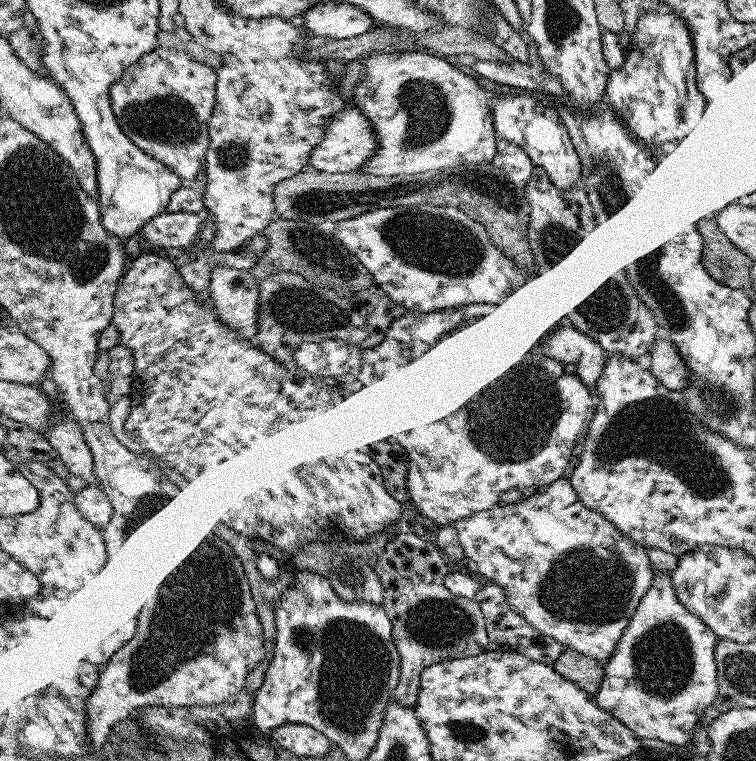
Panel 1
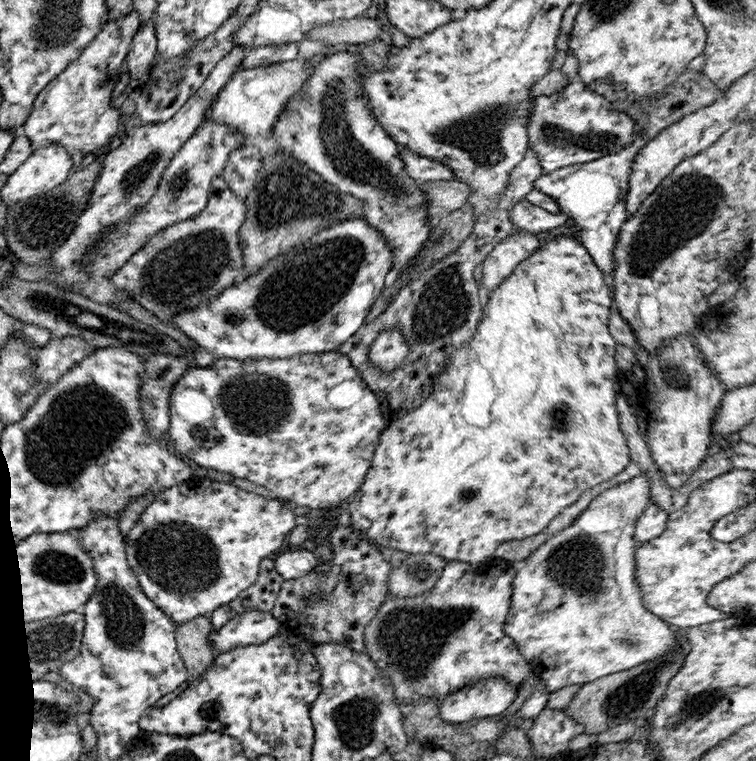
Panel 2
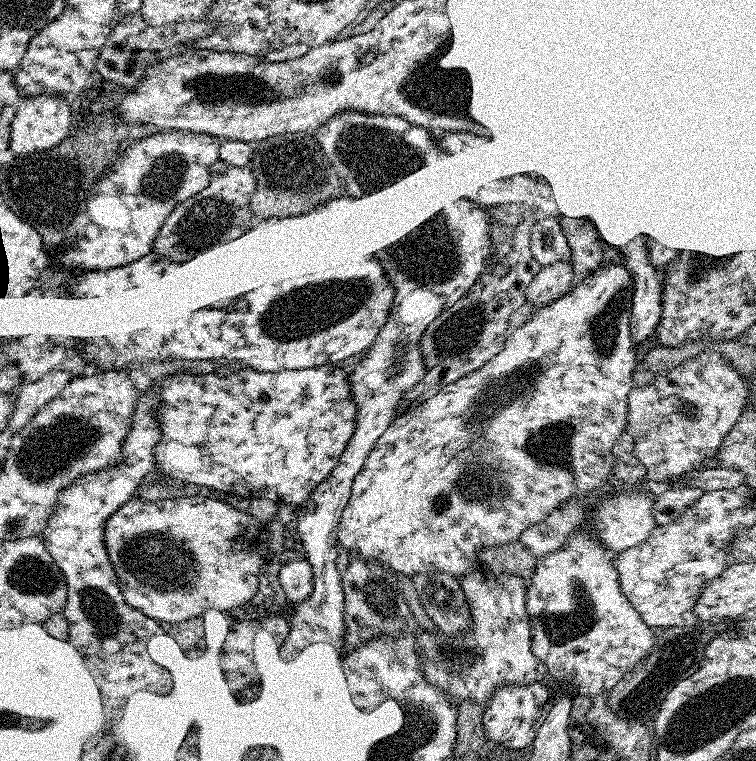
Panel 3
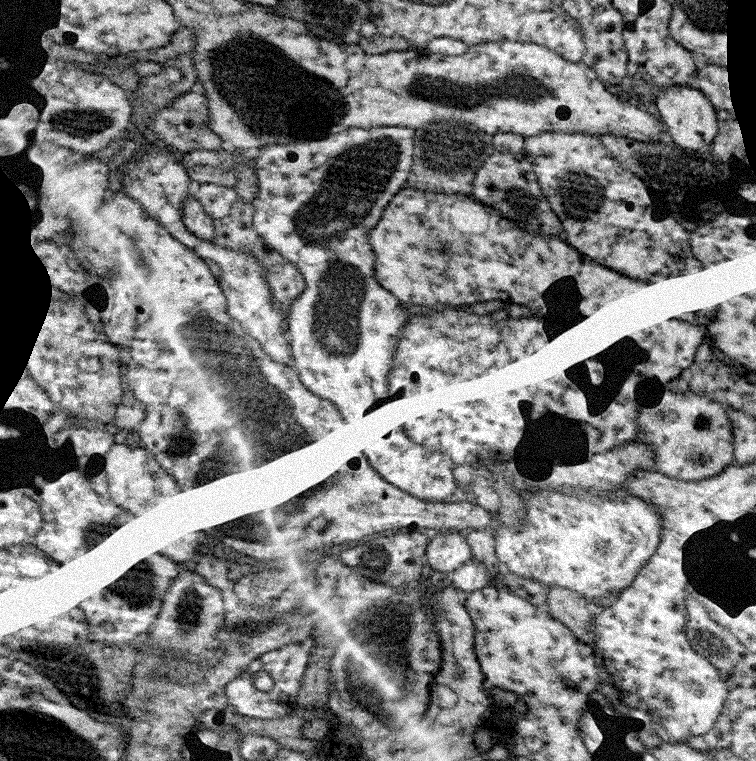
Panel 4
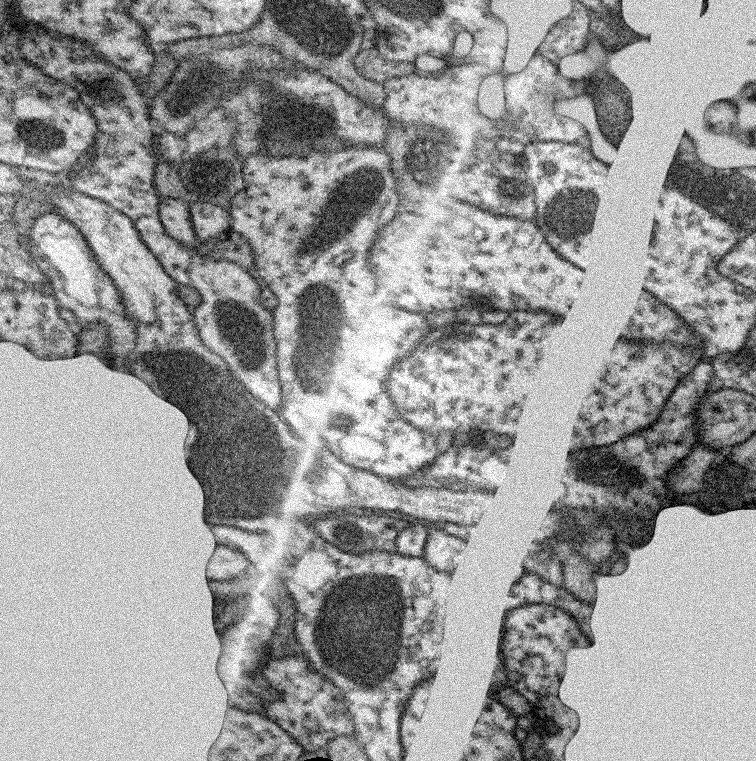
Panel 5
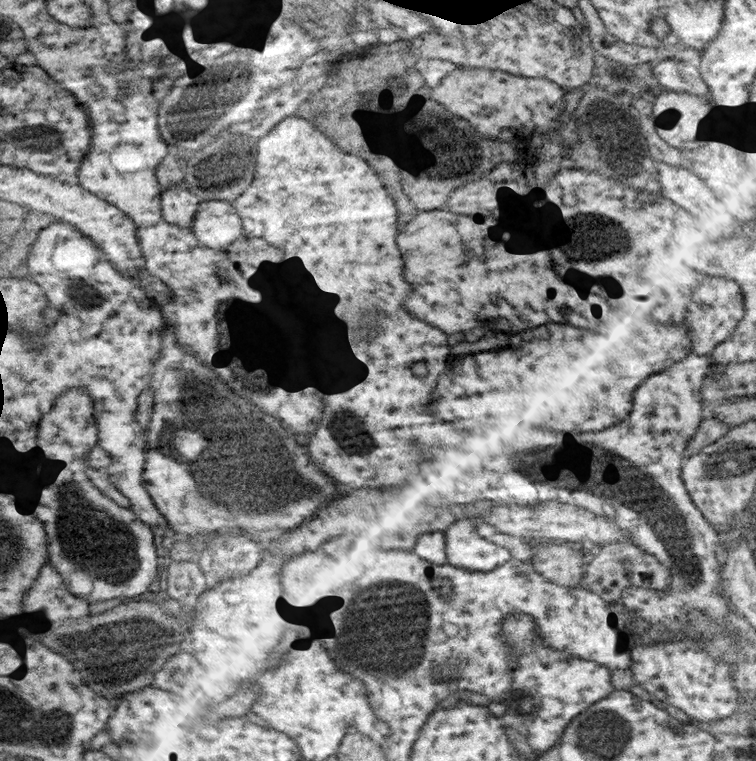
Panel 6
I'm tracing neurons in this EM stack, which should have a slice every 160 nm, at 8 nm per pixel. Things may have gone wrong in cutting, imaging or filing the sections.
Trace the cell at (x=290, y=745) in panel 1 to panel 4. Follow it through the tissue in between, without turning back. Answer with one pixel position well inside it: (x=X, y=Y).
(x=287, y=665)

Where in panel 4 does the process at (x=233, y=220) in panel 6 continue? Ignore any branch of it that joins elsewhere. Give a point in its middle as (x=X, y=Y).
(x=219, y=200)

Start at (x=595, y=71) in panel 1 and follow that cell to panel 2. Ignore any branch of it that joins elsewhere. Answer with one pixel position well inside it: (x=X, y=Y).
(x=183, y=16)

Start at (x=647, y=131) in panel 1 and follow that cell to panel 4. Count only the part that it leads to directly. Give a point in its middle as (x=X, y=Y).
(x=661, y=60)

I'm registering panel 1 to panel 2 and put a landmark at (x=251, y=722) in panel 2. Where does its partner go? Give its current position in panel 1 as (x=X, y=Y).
(x=506, y=747)

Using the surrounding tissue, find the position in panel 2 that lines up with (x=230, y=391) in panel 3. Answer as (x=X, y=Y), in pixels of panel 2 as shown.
(x=230, y=382)

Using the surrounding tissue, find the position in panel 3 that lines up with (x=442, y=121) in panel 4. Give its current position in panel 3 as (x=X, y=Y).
(x=305, y=122)

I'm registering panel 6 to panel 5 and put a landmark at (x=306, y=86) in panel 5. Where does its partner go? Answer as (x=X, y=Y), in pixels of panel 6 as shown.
(x=312, y=88)

